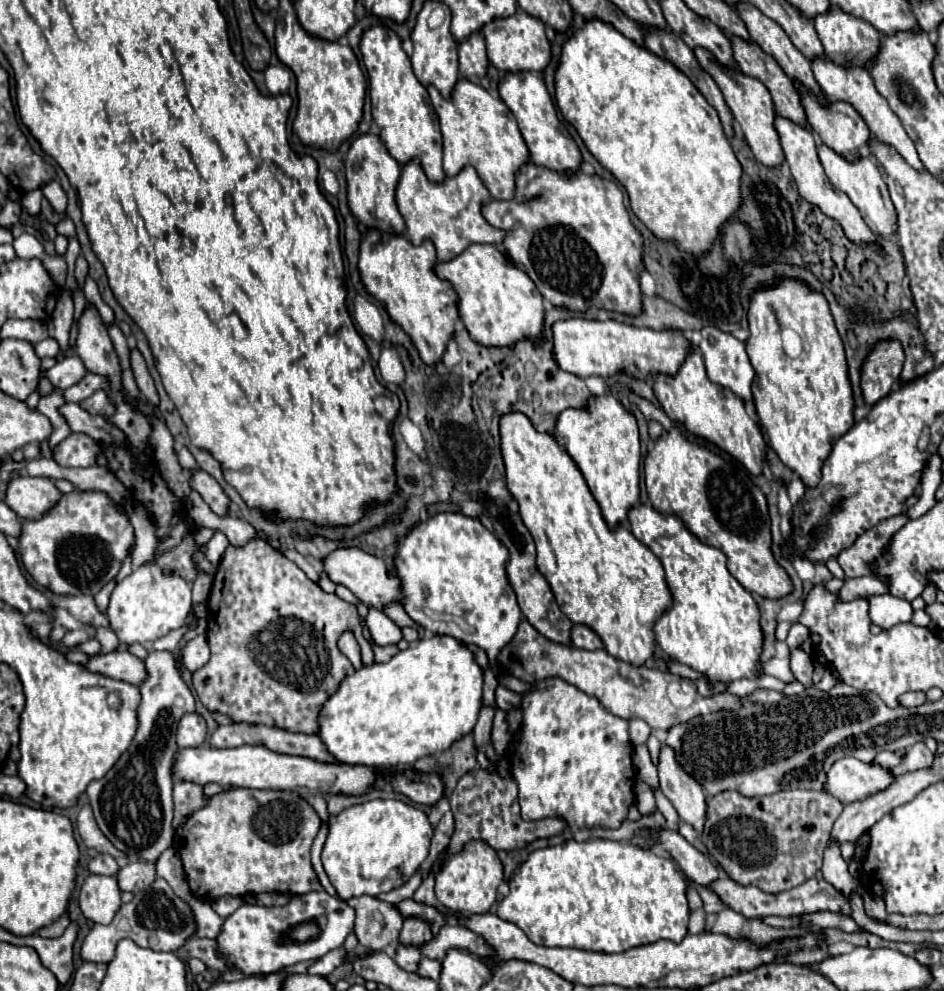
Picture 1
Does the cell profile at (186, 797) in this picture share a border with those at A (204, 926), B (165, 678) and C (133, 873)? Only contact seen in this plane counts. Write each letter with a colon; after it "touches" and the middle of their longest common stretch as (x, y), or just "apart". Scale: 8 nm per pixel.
A: apart
B: touches (172, 806)
C: apart

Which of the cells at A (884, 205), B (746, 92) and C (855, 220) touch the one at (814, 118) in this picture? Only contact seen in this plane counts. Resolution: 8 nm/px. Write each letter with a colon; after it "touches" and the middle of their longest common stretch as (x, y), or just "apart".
A: touches (841, 154)
B: apart
C: touches (813, 134)

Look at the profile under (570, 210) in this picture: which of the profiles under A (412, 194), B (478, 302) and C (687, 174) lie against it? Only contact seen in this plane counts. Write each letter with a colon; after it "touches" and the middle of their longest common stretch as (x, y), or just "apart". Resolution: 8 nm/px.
A: touches (492, 224)
B: touches (523, 272)
C: touches (620, 186)

